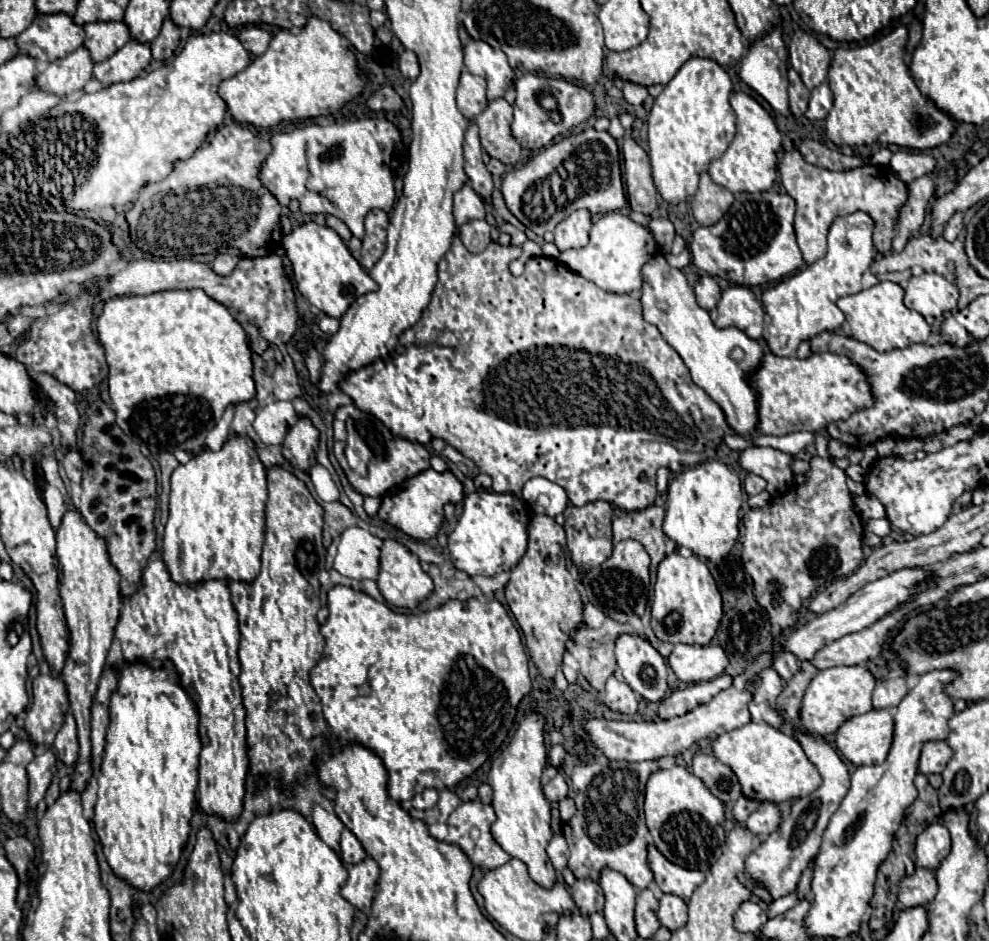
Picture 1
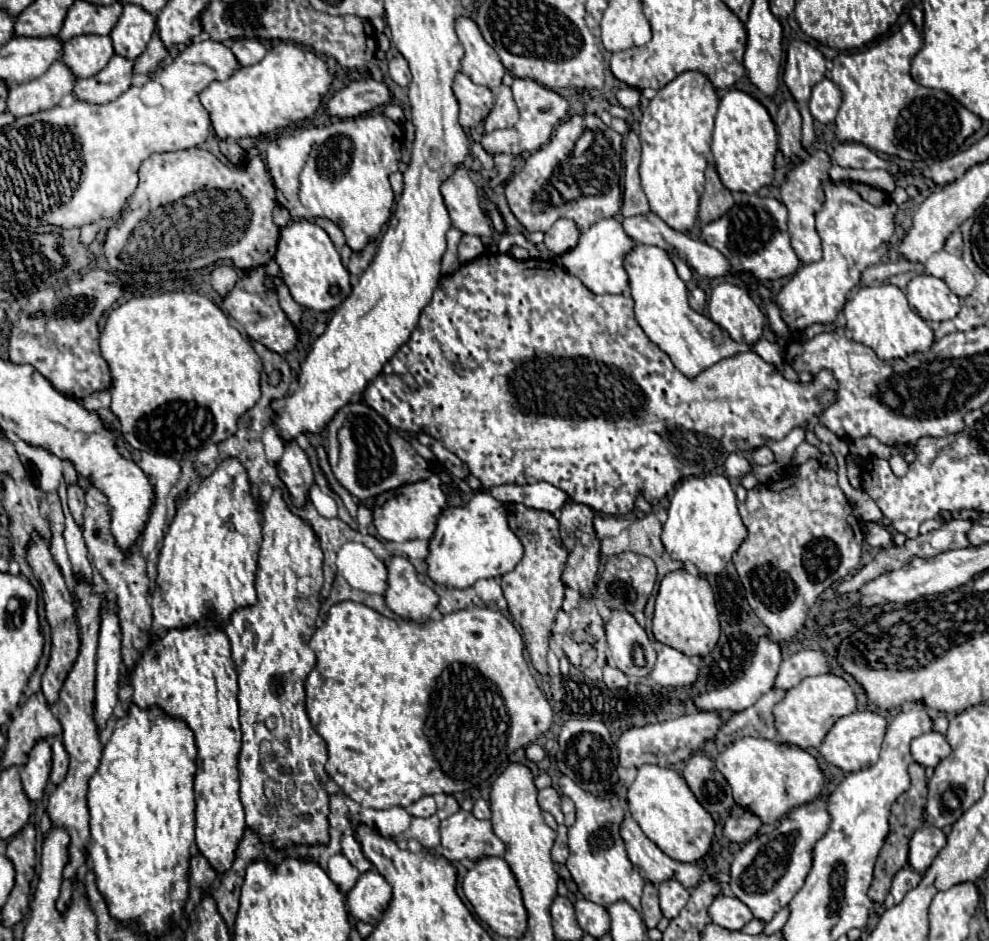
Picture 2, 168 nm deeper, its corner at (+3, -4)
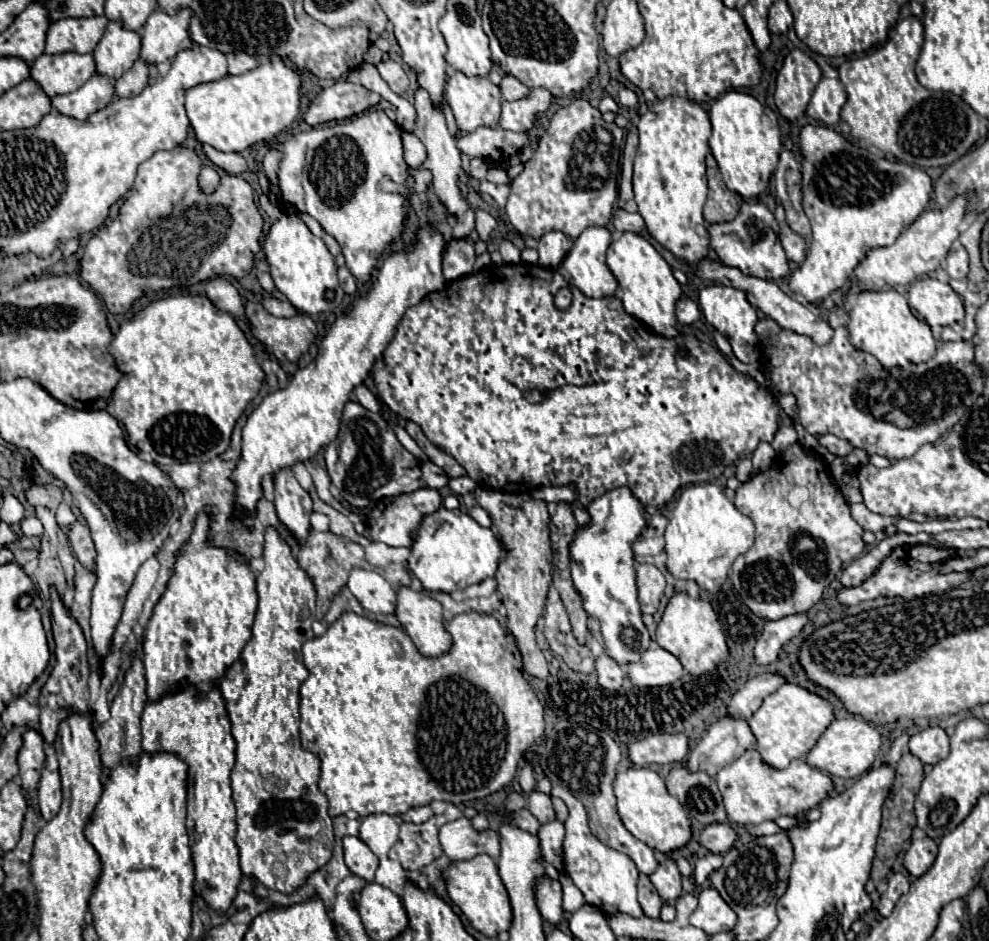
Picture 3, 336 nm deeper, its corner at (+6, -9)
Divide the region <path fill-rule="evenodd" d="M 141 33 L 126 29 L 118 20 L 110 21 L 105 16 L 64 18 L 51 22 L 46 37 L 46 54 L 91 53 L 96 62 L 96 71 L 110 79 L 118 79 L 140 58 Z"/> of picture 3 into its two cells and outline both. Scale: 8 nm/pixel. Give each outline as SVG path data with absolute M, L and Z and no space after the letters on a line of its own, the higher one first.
M105 16L64 18L51 22L46 37L46 54L92 53L104 36L110 20Z
M118 20L110 21L91 55L96 62L96 71L110 79L118 79L140 58L141 33L126 29Z

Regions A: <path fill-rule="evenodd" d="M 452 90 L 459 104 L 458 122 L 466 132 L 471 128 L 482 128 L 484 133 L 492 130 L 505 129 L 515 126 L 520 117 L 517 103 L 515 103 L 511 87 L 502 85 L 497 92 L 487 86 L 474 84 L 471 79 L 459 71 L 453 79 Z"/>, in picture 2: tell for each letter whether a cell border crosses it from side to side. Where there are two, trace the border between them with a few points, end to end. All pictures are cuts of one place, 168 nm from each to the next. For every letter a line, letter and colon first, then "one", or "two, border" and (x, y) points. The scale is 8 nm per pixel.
A: two, border (495, 92), (492, 107), (483, 121), (482, 128)

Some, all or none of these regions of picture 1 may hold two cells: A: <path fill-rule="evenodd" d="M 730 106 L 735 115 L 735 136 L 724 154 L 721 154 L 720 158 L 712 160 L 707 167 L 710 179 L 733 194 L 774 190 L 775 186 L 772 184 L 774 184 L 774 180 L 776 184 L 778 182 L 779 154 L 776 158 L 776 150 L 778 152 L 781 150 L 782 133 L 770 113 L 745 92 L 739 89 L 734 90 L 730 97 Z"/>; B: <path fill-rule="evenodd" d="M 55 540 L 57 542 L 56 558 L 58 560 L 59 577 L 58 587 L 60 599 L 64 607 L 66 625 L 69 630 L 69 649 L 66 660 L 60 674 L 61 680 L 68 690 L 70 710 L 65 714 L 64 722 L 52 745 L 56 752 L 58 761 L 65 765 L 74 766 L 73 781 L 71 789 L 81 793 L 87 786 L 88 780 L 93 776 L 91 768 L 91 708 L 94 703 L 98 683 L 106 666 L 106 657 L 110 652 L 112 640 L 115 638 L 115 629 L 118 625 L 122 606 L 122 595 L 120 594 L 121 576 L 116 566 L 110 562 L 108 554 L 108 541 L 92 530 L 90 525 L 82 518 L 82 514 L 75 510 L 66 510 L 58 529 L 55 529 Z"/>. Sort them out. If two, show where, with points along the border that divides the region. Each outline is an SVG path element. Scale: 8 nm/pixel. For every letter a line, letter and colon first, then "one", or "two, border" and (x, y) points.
A: one
B: two, border (70, 710), (75, 720), (79, 746), (78, 758), (74, 765)

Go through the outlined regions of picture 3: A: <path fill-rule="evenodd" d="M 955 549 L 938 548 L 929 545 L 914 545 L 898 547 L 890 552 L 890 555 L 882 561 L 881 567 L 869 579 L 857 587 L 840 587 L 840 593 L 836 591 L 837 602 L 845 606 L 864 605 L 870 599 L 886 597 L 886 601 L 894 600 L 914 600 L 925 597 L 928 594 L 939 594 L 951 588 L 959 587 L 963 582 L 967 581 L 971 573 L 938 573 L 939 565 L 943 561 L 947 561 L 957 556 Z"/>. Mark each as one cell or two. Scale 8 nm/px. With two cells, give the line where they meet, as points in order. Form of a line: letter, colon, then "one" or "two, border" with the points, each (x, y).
A: one

